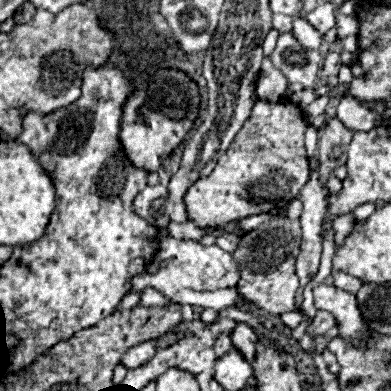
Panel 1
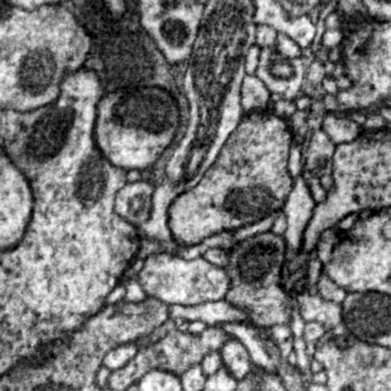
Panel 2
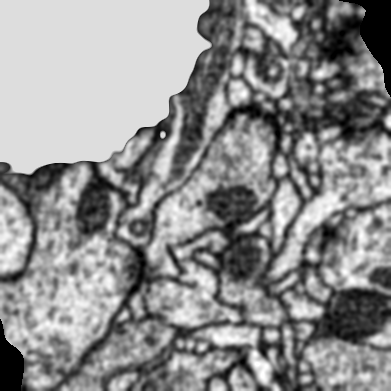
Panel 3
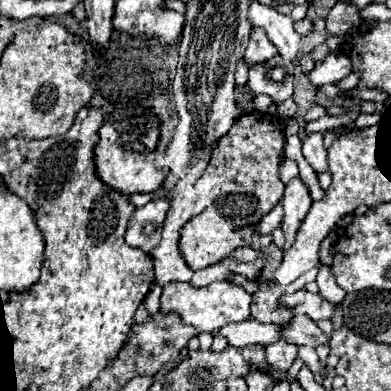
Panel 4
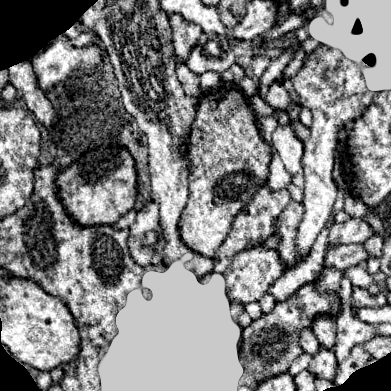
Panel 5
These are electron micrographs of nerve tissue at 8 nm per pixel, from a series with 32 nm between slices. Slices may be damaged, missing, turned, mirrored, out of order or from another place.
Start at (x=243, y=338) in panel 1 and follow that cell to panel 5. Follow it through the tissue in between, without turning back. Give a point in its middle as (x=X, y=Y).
(x=325, y=326)

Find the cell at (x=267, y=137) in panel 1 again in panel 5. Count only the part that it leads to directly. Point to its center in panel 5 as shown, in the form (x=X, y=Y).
(x=231, y=158)

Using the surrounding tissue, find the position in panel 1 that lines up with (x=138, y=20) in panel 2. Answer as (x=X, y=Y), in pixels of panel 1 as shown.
(x=157, y=6)

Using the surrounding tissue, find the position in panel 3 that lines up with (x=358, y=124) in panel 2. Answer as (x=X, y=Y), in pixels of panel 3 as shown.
(x=344, y=123)

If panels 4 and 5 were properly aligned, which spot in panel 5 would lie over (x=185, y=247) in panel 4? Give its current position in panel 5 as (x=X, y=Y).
(x=191, y=239)

